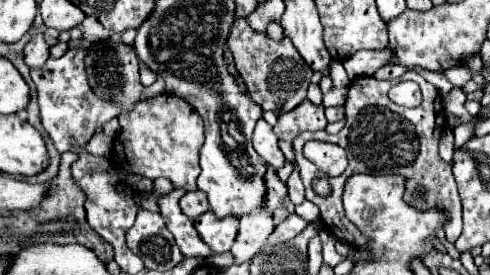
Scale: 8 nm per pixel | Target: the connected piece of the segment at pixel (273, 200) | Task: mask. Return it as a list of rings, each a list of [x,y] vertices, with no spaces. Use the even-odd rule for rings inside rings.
[[[268,167],[266,173],[266,209],[276,211],[282,205],[282,199],[288,195],[286,185],[276,177],[276,173],[272,171],[272,167]]]

